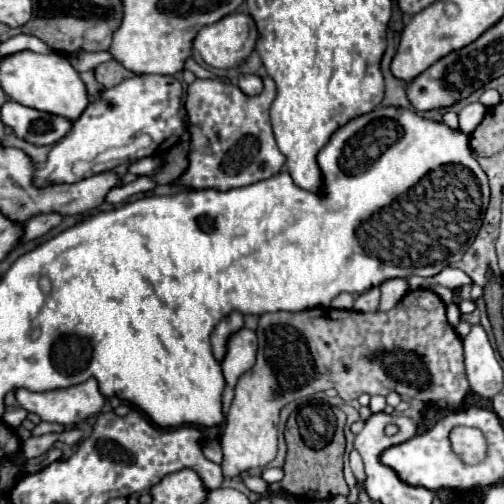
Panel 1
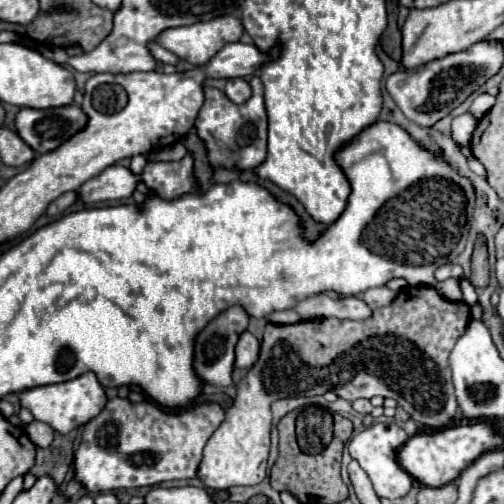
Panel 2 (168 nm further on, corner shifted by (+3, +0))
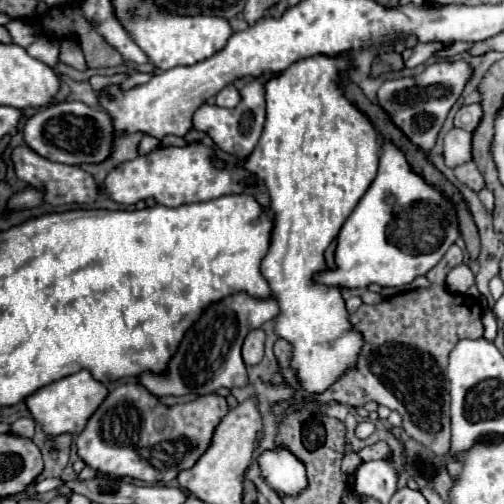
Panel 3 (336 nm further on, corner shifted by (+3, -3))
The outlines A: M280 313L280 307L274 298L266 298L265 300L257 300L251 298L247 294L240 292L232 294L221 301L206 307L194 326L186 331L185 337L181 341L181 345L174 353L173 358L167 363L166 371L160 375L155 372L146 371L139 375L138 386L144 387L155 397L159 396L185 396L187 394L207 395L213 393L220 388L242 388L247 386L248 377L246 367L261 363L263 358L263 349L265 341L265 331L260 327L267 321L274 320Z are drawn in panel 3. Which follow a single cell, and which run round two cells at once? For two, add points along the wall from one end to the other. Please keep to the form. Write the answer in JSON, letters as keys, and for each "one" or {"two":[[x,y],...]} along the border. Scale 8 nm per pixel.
{"A":{"two":[[259,328],[253,329],[242,341],[241,358],[246,366]]}}

